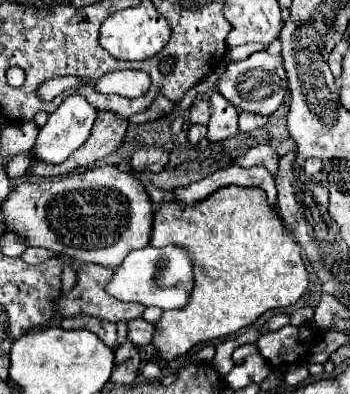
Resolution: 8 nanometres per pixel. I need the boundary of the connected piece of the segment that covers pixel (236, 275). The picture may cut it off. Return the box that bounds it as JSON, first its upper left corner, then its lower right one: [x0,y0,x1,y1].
[150,185,308,361]

